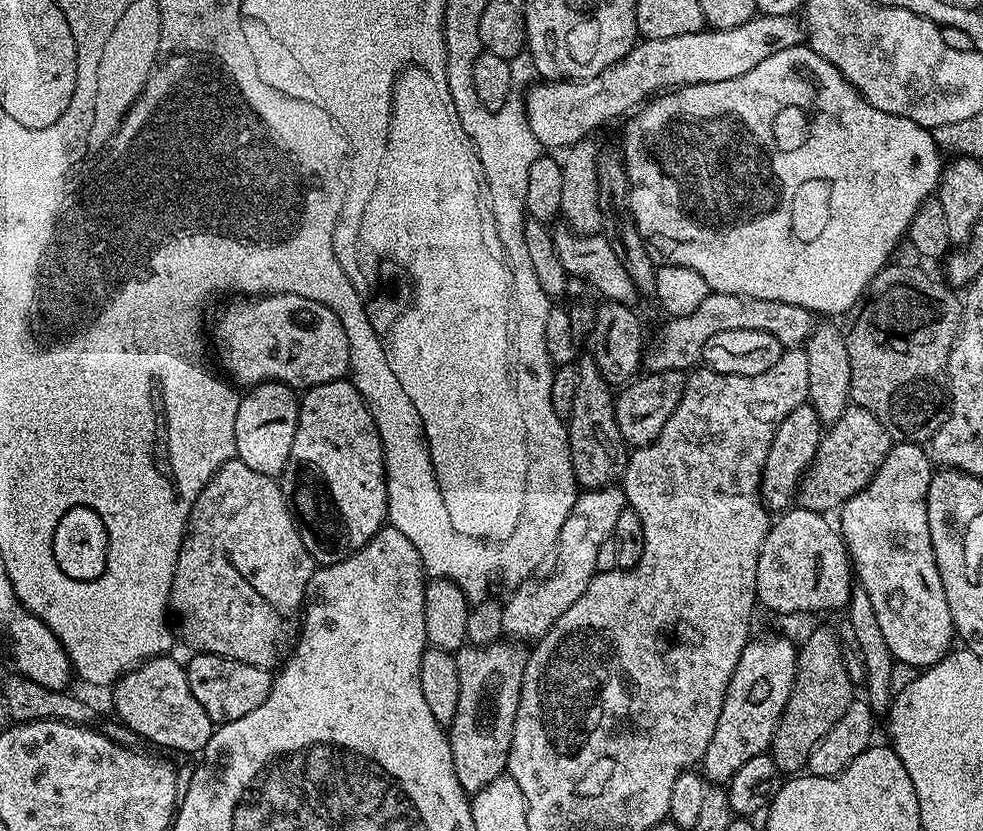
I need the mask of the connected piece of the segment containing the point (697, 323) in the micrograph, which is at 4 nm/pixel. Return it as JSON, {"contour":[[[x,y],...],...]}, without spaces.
{"contour":[[[709,291],[706,302],[702,302],[694,314],[673,316],[665,321],[660,328],[661,336],[653,344],[651,341],[644,350],[642,364],[648,372],[684,372],[695,369],[701,363],[706,341],[714,338],[714,334],[722,334],[722,330],[762,330],[766,334],[774,334],[781,346],[789,349],[803,345],[814,327],[813,313],[802,306],[713,291]]]}

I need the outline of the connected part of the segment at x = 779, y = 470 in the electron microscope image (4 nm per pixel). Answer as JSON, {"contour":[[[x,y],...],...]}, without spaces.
{"contour":[[[807,402],[799,404],[790,410],[790,414],[786,414],[786,418],[782,418],[782,426],[778,426],[774,442],[770,442],[770,454],[766,454],[766,466],[760,475],[760,499],[765,508],[784,510],[797,499],[800,480],[812,465],[821,435],[822,425],[818,414]]]}

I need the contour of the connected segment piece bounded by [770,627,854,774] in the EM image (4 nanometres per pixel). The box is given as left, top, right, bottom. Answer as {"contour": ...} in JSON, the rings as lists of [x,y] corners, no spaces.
{"contour":[[[816,628],[799,645],[796,654],[796,677],[790,698],[784,707],[782,718],[772,735],[770,755],[781,773],[800,774],[807,769],[814,746],[830,734],[830,729],[846,714],[846,706],[854,698],[854,686],[850,674],[846,674],[846,662],[842,662],[840,639],[829,628]]]}

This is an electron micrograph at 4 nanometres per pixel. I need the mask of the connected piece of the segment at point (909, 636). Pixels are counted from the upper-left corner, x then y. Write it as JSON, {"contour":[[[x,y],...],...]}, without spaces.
{"contour":[[[916,442],[893,443],[872,481],[838,509],[838,531],[848,547],[848,558],[854,569],[855,579],[859,587],[870,594],[870,603],[878,614],[878,626],[882,626],[882,635],[886,637],[886,646],[890,646],[893,661],[900,663],[901,660],[916,668],[912,670],[923,670],[931,664],[937,664],[948,655],[954,644],[950,606],[946,606],[946,590],[942,590],[942,578],[938,574],[930,542],[926,510],[934,465],[929,453],[920,448],[923,447]]]}

